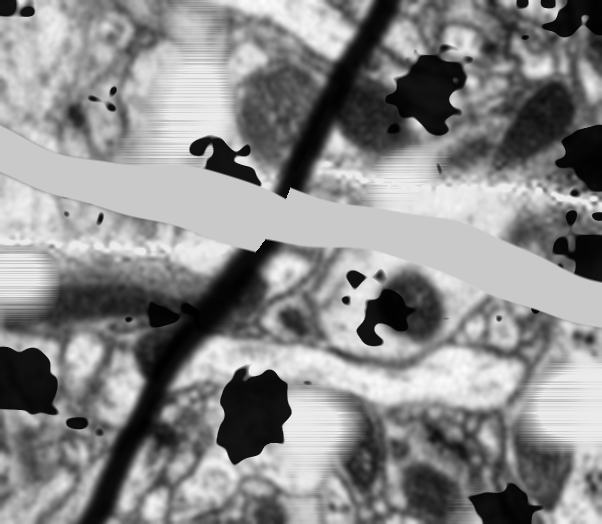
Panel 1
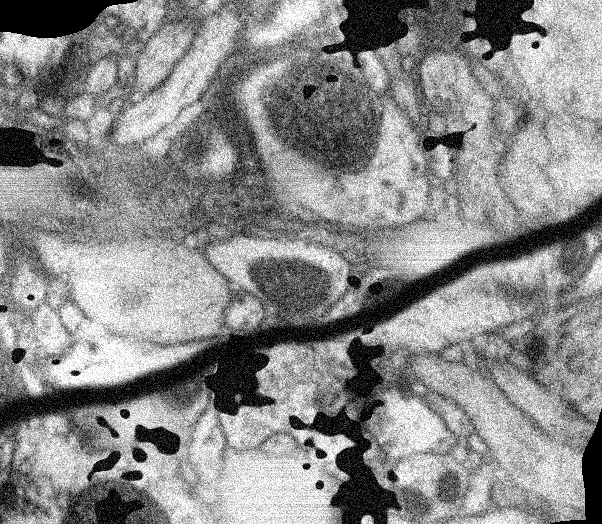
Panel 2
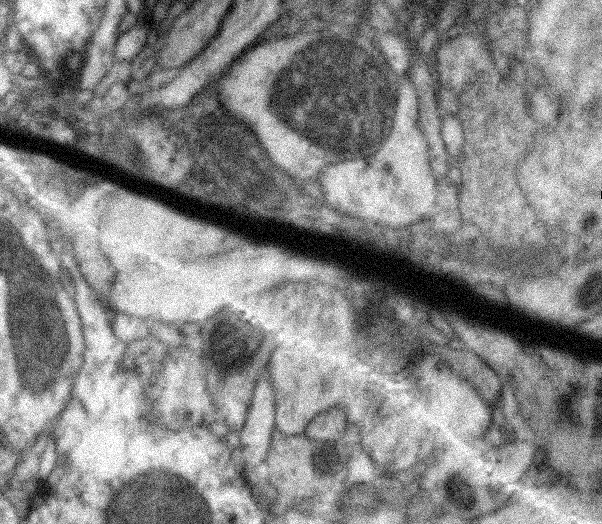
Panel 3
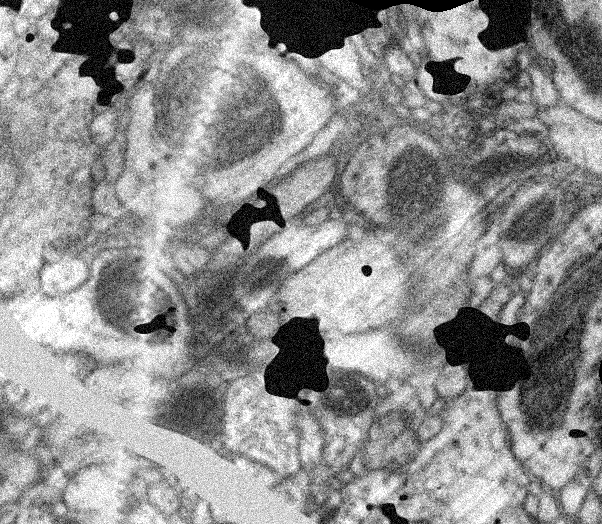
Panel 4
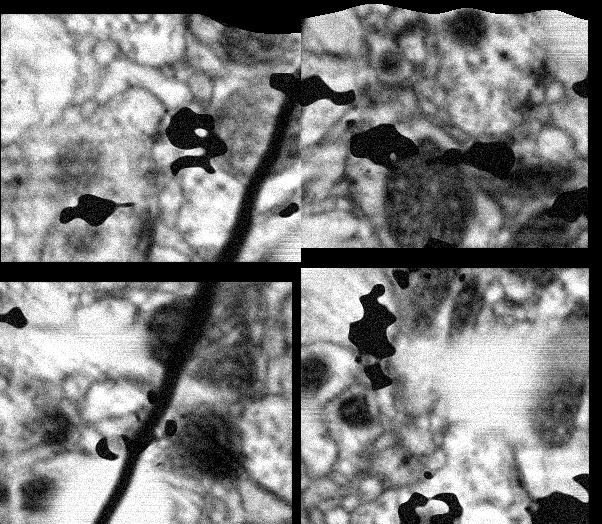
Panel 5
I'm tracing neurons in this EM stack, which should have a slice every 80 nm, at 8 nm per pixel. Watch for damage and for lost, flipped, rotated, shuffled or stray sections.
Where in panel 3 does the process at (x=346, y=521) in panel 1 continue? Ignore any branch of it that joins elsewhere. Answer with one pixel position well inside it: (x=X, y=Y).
(x=259, y=424)

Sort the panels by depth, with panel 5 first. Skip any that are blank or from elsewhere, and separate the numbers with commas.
5, 4, 3, 2, 1

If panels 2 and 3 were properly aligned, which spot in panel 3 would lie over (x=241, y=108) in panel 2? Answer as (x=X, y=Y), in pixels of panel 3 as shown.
(x=256, y=93)

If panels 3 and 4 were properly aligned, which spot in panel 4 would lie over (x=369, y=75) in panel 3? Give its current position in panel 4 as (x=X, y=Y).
(x=187, y=80)

